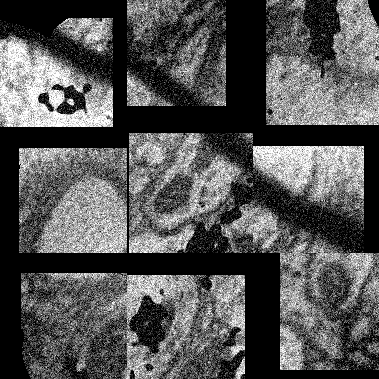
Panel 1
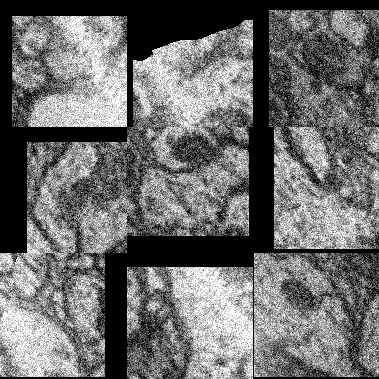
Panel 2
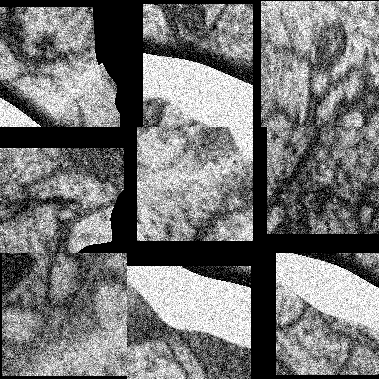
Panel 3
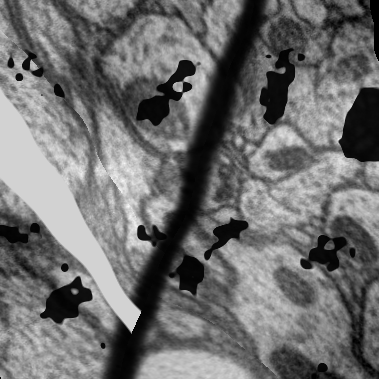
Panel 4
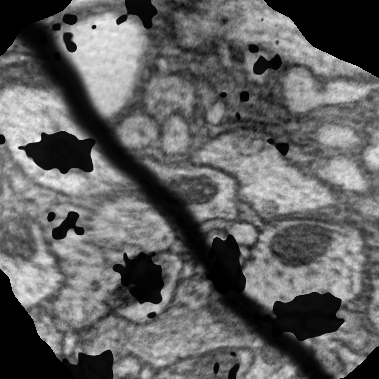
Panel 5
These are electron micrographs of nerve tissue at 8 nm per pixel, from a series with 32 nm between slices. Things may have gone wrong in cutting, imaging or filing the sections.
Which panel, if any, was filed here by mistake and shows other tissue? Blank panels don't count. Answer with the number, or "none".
3

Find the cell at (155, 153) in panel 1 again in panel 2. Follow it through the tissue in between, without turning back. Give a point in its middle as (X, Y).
(33, 41)

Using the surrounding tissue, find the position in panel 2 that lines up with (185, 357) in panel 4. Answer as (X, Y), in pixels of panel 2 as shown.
(62, 99)

